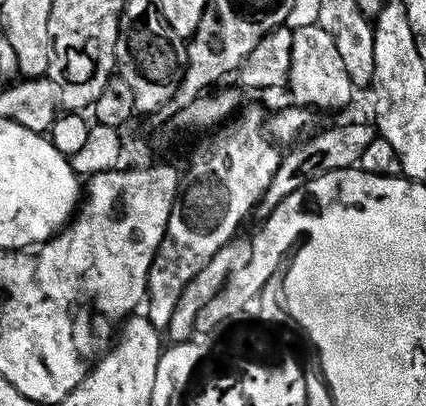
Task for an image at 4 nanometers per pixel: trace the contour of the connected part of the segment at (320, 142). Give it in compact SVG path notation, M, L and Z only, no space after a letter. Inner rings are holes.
M370 123L367 124L339 124L336 128L327 128L316 131L315 135L304 140L294 150L282 157L279 162L277 174L273 174L273 182L270 183L269 190L262 196L261 202L255 208L253 216L258 219L258 223L266 223L275 216L277 206L295 194L297 190L303 189L309 182L321 178L325 174L334 172L350 172L356 167L365 154L365 150L377 138L377 132Z

